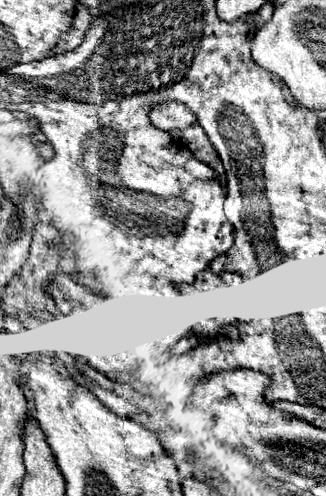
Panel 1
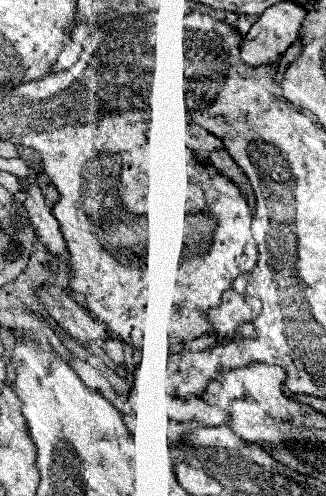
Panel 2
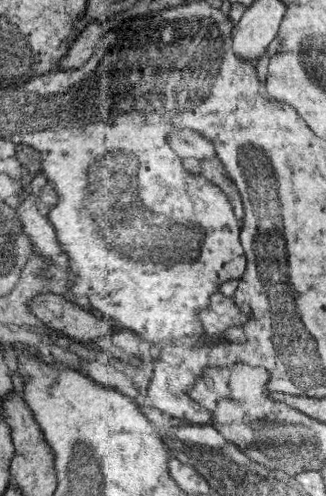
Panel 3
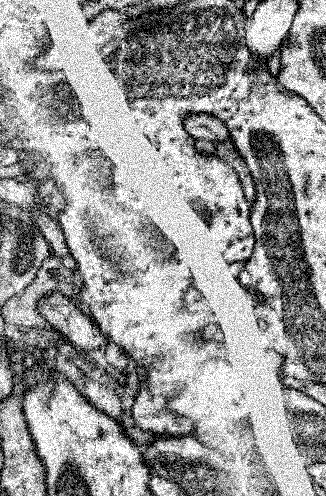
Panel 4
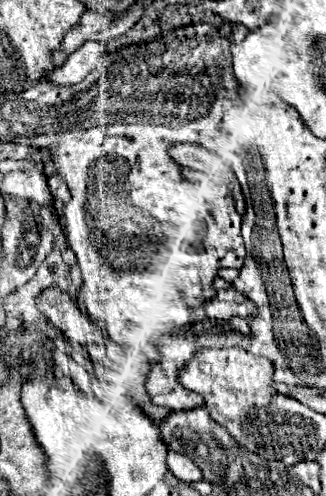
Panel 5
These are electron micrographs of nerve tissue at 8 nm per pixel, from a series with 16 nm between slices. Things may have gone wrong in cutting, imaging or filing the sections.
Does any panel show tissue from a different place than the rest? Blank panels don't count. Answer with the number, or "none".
none

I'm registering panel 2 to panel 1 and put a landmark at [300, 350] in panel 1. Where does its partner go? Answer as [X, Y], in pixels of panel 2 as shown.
[308, 337]

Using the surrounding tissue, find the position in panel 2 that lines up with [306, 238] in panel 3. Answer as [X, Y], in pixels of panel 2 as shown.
[317, 233]

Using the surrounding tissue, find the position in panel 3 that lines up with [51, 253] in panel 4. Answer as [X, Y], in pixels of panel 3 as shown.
[37, 252]

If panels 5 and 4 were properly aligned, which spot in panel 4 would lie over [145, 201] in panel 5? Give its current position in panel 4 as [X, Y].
[128, 195]

